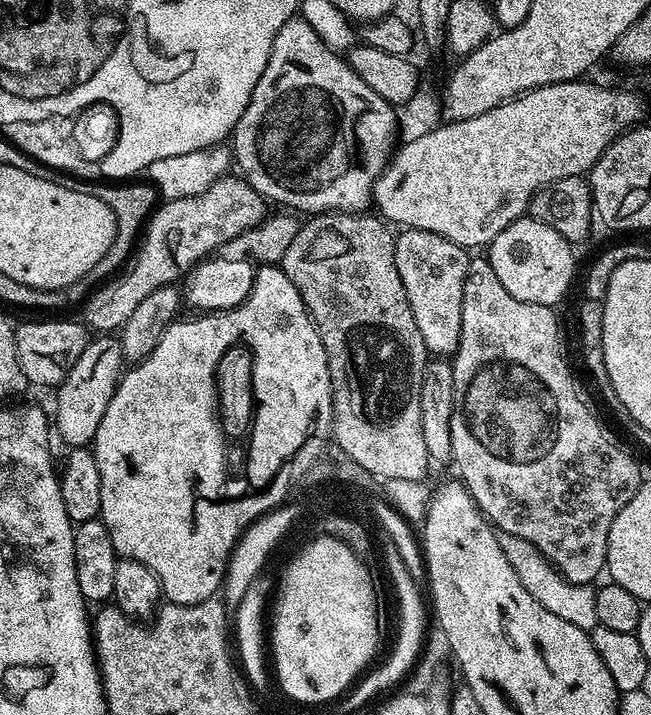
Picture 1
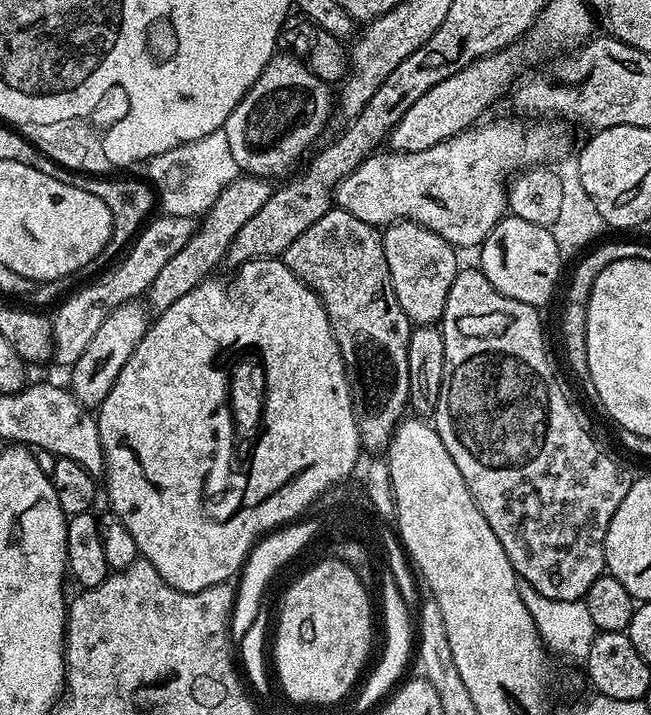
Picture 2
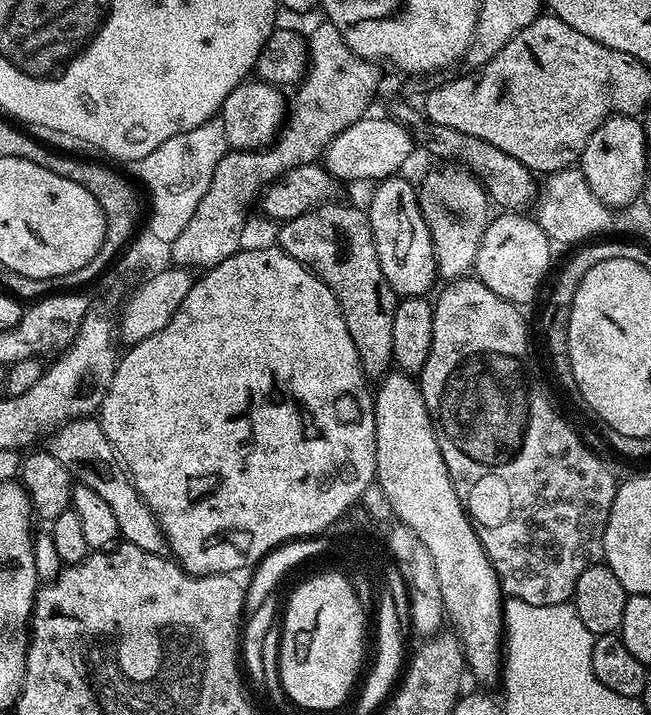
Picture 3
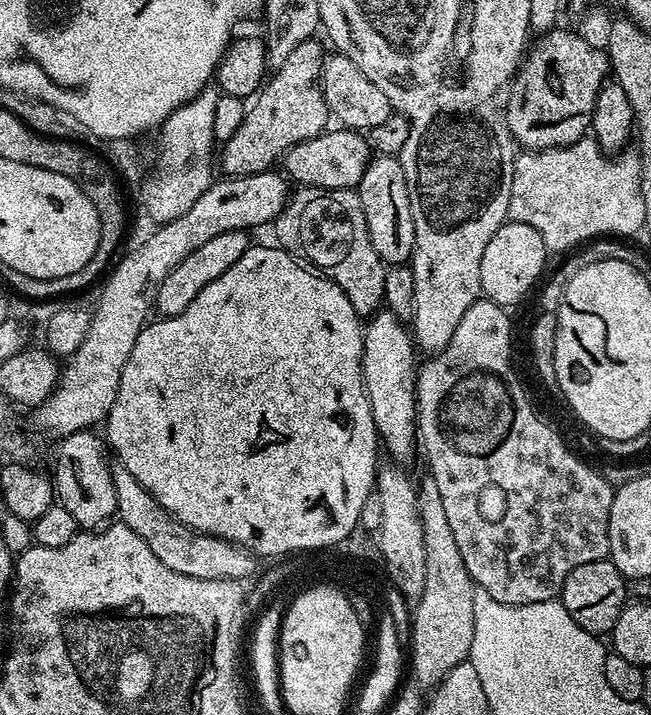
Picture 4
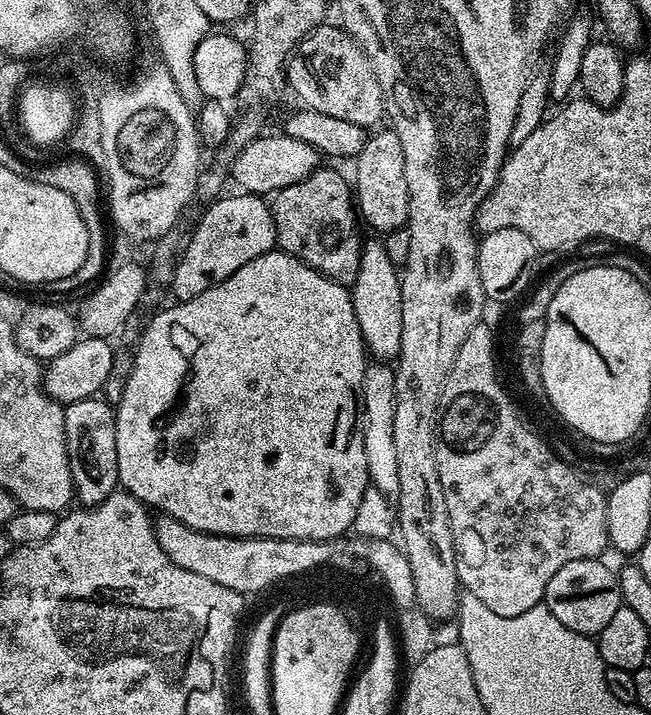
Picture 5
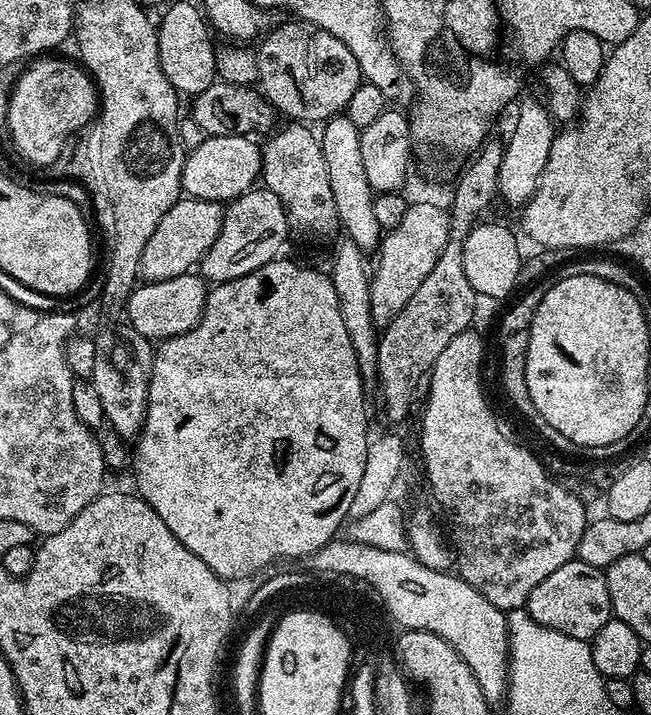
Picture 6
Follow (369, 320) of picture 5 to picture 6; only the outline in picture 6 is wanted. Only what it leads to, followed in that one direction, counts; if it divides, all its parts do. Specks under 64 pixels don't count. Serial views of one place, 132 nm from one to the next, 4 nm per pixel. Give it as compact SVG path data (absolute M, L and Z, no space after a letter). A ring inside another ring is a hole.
M348 114L333 116L323 128L324 133L321 131L318 139L322 146L322 158L326 158L326 171L330 174L330 191L334 193L334 206L338 206L340 227L346 230L347 239L354 241L361 252L371 253L382 239L382 229L378 224L377 215L374 214L372 187L370 182L366 182L366 170L362 170L360 128Z

